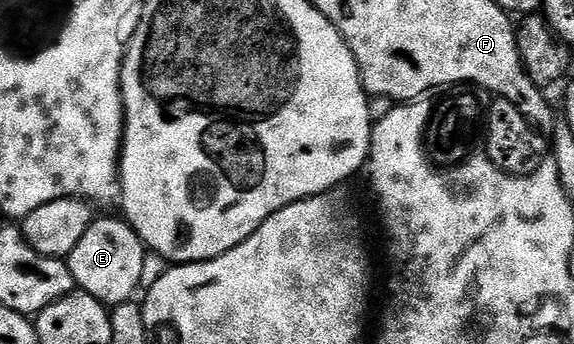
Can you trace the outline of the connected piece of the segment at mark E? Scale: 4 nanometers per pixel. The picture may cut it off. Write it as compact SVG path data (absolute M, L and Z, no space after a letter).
M96 217L85 236L77 240L77 248L73 248L73 252L69 252L65 259L76 287L108 308L132 301L136 297L135 293L140 293L141 271L145 256L149 253L131 223L119 218Z

